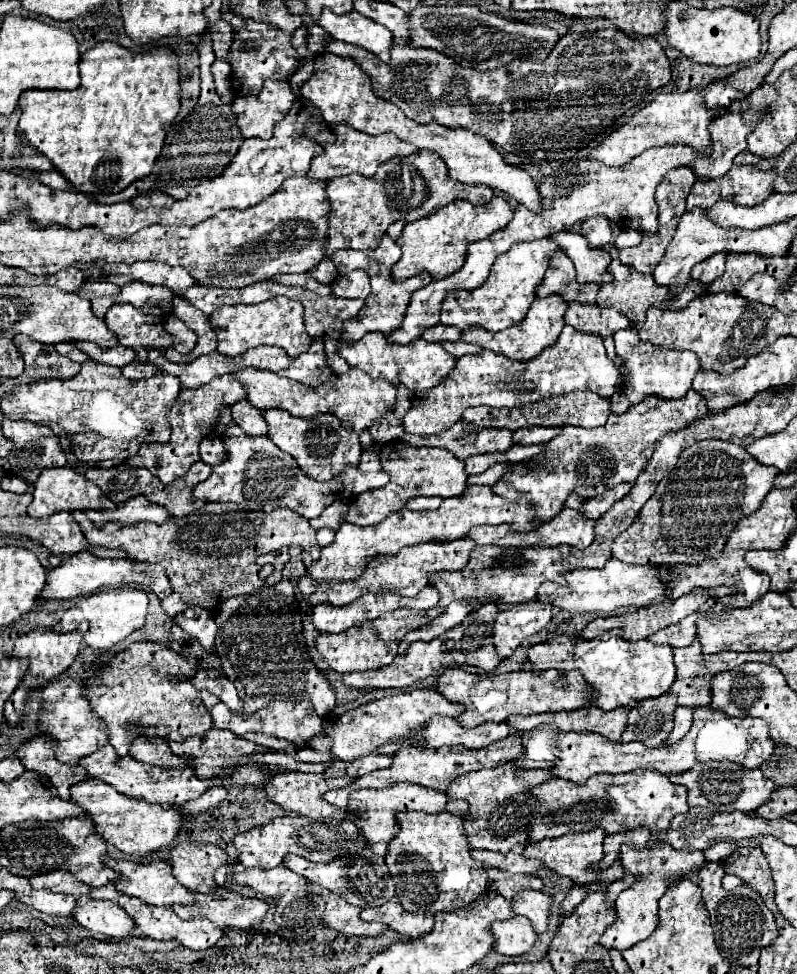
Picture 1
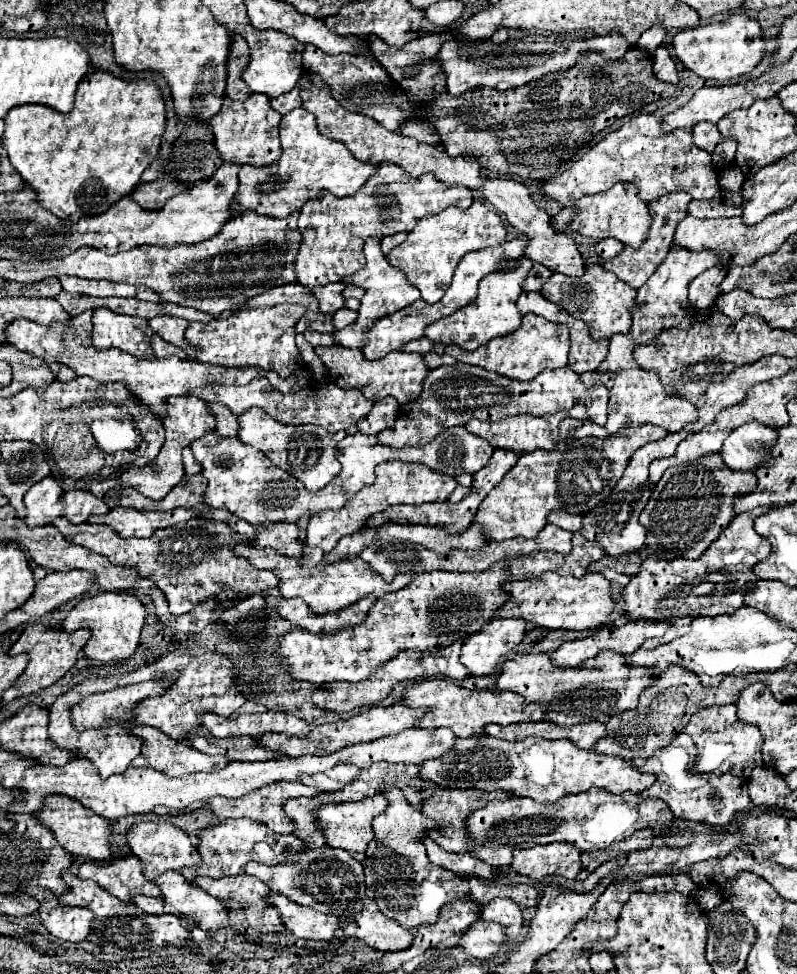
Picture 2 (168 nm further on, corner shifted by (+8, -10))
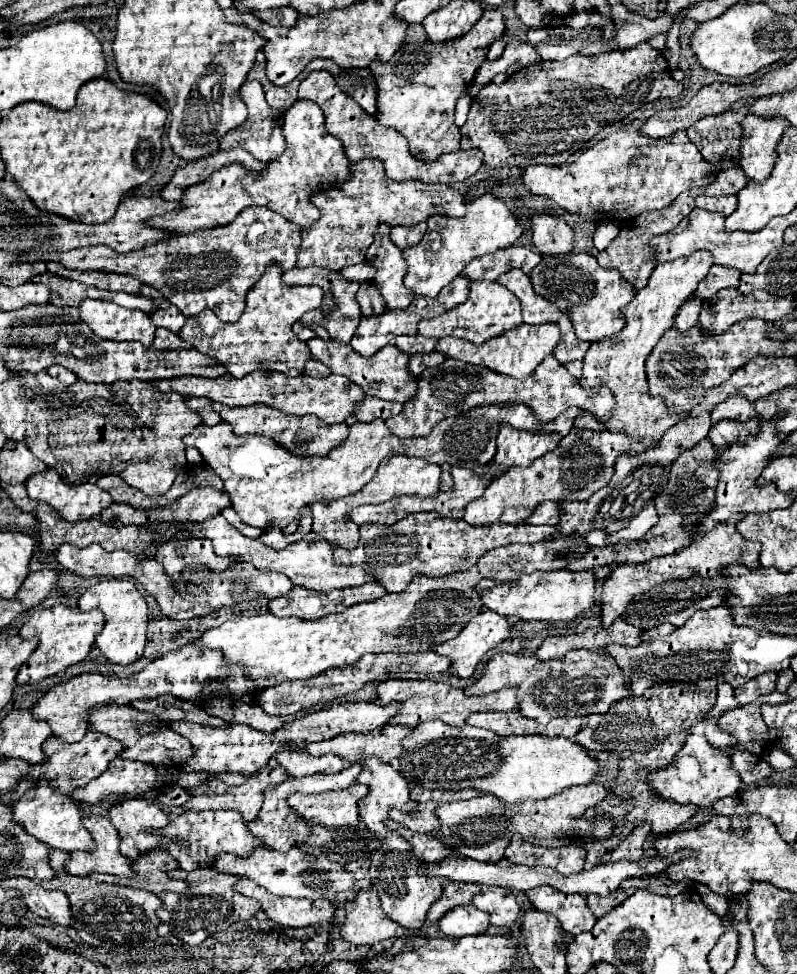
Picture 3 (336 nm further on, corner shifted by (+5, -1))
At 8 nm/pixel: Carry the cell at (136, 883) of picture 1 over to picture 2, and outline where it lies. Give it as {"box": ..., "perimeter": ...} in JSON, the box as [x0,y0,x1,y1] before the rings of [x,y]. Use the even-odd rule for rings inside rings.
{"box":[78,854,160,902],"perimeter":[[[118,854],[112,858],[112,864],[106,862],[100,866],[98,862],[82,862],[78,876],[94,880],[100,888],[126,902],[132,902],[130,894],[160,896],[160,888],[142,876],[142,864],[134,854]]]}

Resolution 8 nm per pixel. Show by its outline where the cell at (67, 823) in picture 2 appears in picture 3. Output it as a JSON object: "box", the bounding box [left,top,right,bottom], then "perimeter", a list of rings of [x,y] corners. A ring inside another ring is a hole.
{"box":[11,787,93,853],"perimeter":[[[31,787],[31,791],[27,791],[11,807],[13,807],[13,817],[27,829],[27,833],[47,843],[49,847],[55,847],[67,853],[77,849],[81,851],[93,849],[93,837],[89,835],[89,831],[85,831],[85,825],[83,825],[85,813],[69,795],[63,795],[53,787]]]}

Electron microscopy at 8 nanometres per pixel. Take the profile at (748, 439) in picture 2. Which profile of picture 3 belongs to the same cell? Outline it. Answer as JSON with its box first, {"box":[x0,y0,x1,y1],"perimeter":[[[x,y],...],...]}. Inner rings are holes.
{"box":[709,417,759,449],"perimeter":[[[753,417],[749,421],[719,421],[715,427],[711,427],[709,439],[717,449],[723,449],[737,441],[737,433],[757,431],[757,425],[759,425],[757,417]]]}

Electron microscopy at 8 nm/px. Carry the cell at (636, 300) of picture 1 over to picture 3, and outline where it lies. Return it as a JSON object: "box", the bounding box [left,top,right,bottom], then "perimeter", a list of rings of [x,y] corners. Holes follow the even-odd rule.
{"box":[531,253,635,341],"perimeter":[[[569,253],[563,257],[543,257],[543,261],[531,271],[531,283],[537,295],[555,303],[573,321],[575,333],[581,341],[601,341],[623,329],[625,317],[621,307],[627,305],[635,289],[621,279],[619,271],[599,267],[597,259],[589,253]]]}

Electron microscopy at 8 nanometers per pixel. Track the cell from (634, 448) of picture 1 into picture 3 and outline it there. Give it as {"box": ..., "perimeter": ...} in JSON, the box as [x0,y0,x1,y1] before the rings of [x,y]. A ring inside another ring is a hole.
{"box":[465,427,653,525],"perimeter":[[[573,427],[567,437],[561,437],[555,451],[535,459],[529,467],[513,467],[491,481],[485,493],[465,507],[465,521],[469,525],[491,523],[527,523],[535,507],[543,501],[583,501],[597,489],[605,487],[613,477],[613,465],[621,453],[639,453],[653,447],[653,439],[631,439],[629,435],[611,431],[589,431]]]}

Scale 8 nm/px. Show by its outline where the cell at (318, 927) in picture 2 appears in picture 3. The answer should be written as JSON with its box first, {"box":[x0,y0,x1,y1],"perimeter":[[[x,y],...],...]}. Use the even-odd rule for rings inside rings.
{"box":[239,879,335,927],"perimeter":[[[241,879],[239,891],[243,895],[249,895],[257,899],[263,907],[263,911],[269,915],[271,921],[275,921],[281,927],[309,927],[325,923],[333,917],[335,907],[329,905],[327,899],[291,899],[291,897],[277,897],[269,895],[261,885]]]}

